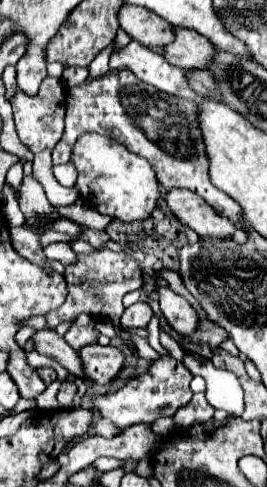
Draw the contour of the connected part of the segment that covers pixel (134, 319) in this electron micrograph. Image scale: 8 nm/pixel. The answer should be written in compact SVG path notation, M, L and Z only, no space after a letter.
M137 301L135 305L127 307L121 315L121 325L125 329L137 329L137 327L147 327L149 319L153 317L153 311L149 307L149 303L145 301Z

